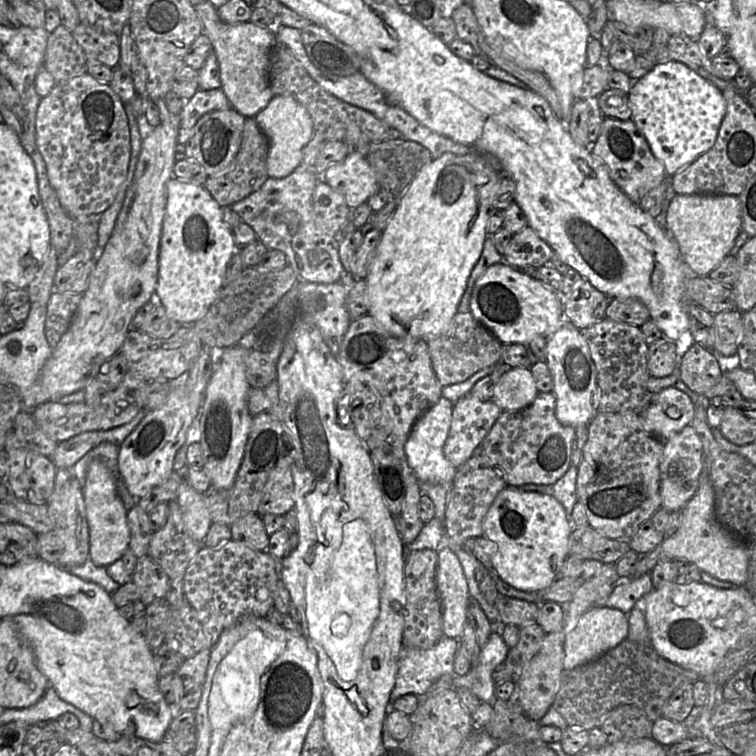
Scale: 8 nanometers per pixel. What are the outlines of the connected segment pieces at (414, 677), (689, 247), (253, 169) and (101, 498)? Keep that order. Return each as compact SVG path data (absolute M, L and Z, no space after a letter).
M443 635L435 645L428 649L403 646L398 657L397 674L390 693L389 705L406 694L414 694L421 698L443 675L452 675L453 677L457 675L454 671L454 659L458 643L458 640Z
M676 194L667 211L666 226L691 275L708 276L729 255L742 231L740 199L723 194Z
M246 117L240 149L234 161L226 170L208 177L203 187L221 207L243 200L260 189L269 178L266 168L268 152L268 138L257 125L255 117Z
M94 460L89 465L82 492L89 526L89 558L97 566L107 567L121 559L129 548L128 511L117 493L108 467L101 460Z

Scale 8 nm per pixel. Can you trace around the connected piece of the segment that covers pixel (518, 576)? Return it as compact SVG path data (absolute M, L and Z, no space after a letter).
M507 486L495 498L484 521L484 535L495 544L493 568L512 587L537 592L550 586L569 555L573 525L564 506L552 495Z

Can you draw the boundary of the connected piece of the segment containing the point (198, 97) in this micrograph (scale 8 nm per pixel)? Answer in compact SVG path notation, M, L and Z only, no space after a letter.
M221 88L197 90L179 114L178 144L188 142L193 135L195 124L203 115L213 111L227 110L229 108L231 108L231 104Z

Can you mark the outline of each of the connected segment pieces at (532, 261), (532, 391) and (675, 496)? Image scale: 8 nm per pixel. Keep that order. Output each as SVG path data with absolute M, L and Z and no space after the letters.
M529 226L514 234L503 254L503 261L515 268L550 265L552 248Z
M510 368L500 377L491 401L502 411L528 407L538 395L536 380L529 368Z
M685 426L679 433L664 442L660 462L661 505L669 512L682 510L695 494L703 468L703 445L695 429Z

